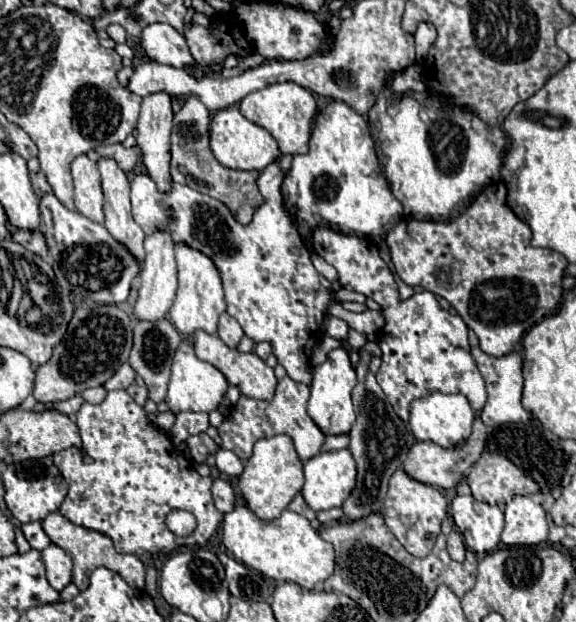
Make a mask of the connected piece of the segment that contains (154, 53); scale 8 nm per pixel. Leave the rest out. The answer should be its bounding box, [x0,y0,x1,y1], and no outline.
[141,24,195,68]

